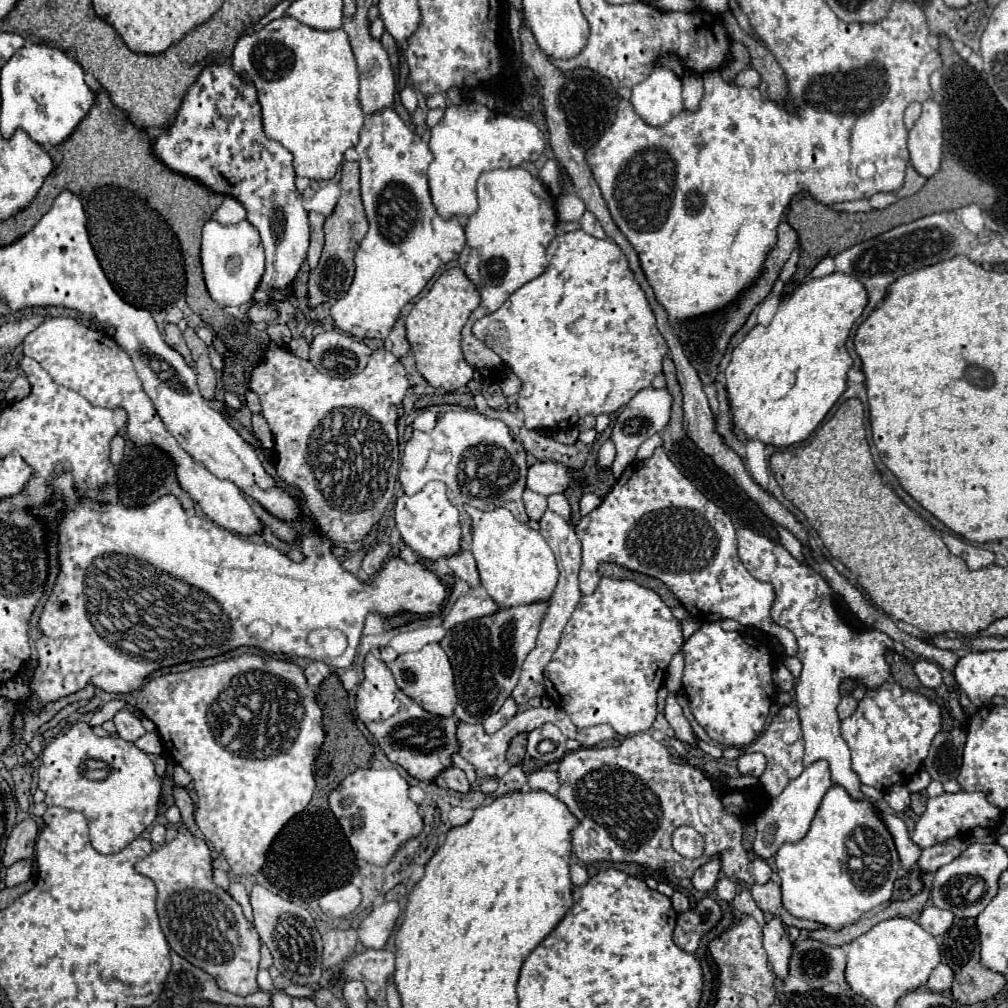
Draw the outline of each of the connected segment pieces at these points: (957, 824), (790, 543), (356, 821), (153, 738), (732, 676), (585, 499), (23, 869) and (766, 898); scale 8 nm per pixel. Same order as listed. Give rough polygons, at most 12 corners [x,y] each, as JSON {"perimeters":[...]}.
{"perimeters":[[[979,791],[927,801],[911,839],[927,849],[975,827],[995,829],[1001,811]],[[781,529],[783,547],[799,561],[807,563],[803,545],[787,531]],[[375,751],[329,805],[355,855],[387,865],[423,829],[398,766]],[[145,733],[135,745],[149,755],[161,755],[159,733]],[[703,623],[683,691],[719,745],[751,745],[777,693],[771,651]],[[593,493],[581,497],[581,515],[591,513],[601,499]],[[29,859],[13,863],[5,877],[7,887],[31,877]],[[775,881],[749,887],[755,903],[787,927],[819,929],[817,923],[793,917],[781,905]]]}

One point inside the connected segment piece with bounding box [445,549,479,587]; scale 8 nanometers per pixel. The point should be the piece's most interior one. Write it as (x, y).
(462, 564)

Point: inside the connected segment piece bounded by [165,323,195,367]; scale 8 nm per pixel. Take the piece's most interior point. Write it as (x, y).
(174, 337)

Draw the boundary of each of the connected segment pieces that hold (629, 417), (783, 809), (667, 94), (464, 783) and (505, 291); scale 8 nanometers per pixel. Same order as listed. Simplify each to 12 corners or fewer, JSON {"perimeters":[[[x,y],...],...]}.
{"perimeters":[[[643,389],[613,427],[619,479],[671,415],[667,389]],[[827,763],[805,767],[755,819],[753,855],[801,841],[829,787]],[[655,69],[631,105],[651,127],[683,111],[681,79]],[[457,767],[441,771],[445,785],[453,791],[467,793],[469,781]],[[521,167],[483,171],[459,267],[483,301],[463,327],[471,367],[503,361],[471,333],[539,277],[551,193]]]}

